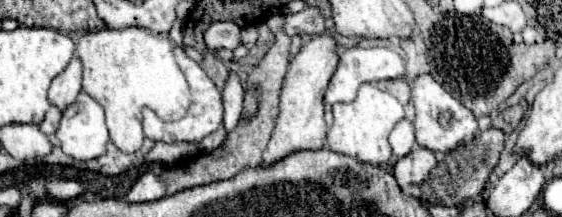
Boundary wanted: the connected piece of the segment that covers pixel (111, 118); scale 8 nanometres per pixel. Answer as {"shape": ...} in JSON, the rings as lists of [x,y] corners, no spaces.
{"shape":[[[103,28],[79,38],[77,56],[83,64],[83,90],[105,108],[109,138],[121,152],[133,154],[143,144],[143,106],[153,108],[161,120],[179,120],[185,116],[185,108],[189,108],[189,86],[175,62],[167,36],[143,28]]]}

